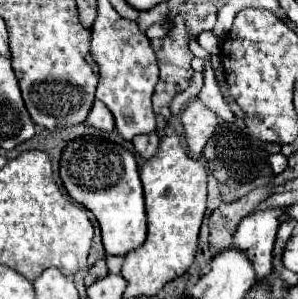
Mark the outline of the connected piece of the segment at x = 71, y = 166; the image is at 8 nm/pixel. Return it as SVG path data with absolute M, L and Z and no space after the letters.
M83 135L69 141L63 149L59 175L67 193L97 217L109 255L125 255L143 245L147 237L147 215L139 169L131 151L103 137Z

